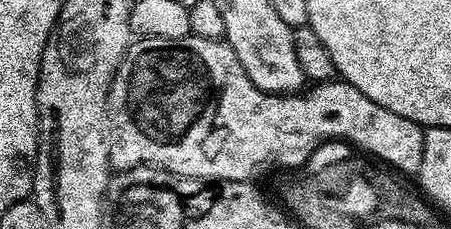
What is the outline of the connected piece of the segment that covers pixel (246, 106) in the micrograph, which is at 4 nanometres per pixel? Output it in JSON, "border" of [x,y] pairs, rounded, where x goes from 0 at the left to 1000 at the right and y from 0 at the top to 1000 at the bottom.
{"border":[[[426,148],[406,166],[297,170],[277,227],[273,271],[262,288],[257,323],[251,328],[251,354],[242,380],[242,450],[233,480],[233,515],[237,528],[237,607],[242,616],[242,712],[259,742],[328,725],[357,734],[366,751],[377,751],[390,769],[412,769],[435,786],[461,786],[466,795],[475,786],[559,790],[570,777],[561,769],[592,747],[603,716],[616,716],[623,734],[641,734],[639,742],[665,734],[667,721],[681,707],[685,677],[710,629],[721,629],[727,611],[761,611],[882,755],[907,751],[907,760],[922,760],[938,707],[942,581],[933,546],[911,533],[885,498],[867,498],[867,480],[849,480],[849,463],[840,463],[840,445],[823,445],[823,428],[814,428],[814,410],[787,393],[787,376],[778,376],[767,349],[736,341],[712,362],[696,362],[692,376],[678,380],[665,410],[585,402],[574,393],[574,376],[565,376],[557,358],[557,341],[548,341],[521,218],[506,183],[499,175],[461,175]]]}

